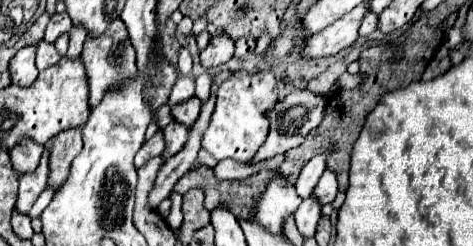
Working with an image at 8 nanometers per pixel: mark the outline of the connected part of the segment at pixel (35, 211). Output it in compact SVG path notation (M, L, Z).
M53 188L45 189L44 192L38 197L37 201L34 203L32 209L29 212L29 216L31 219L37 218L41 215L43 210L49 205L53 196L55 194L55 190Z

